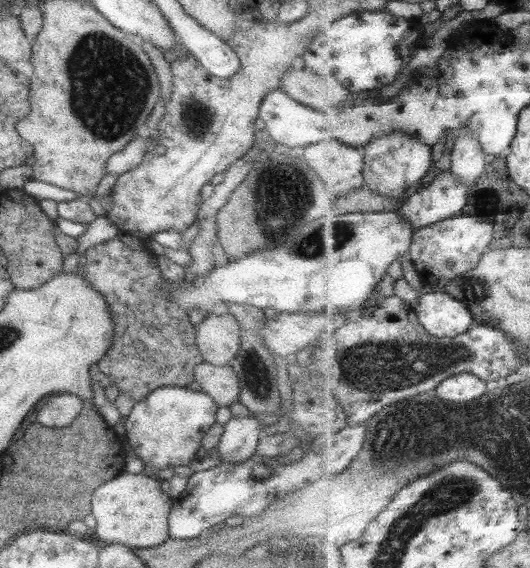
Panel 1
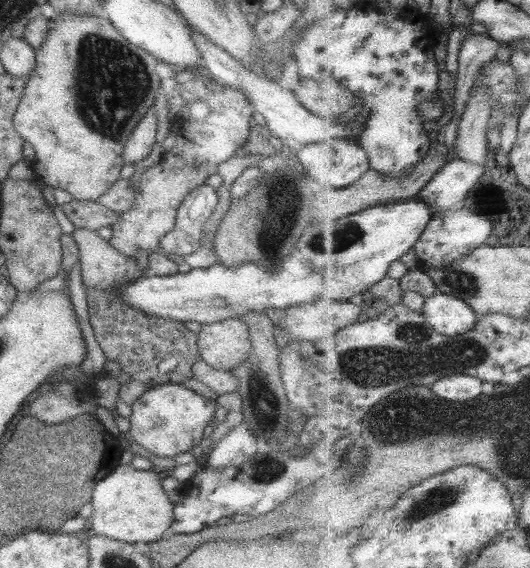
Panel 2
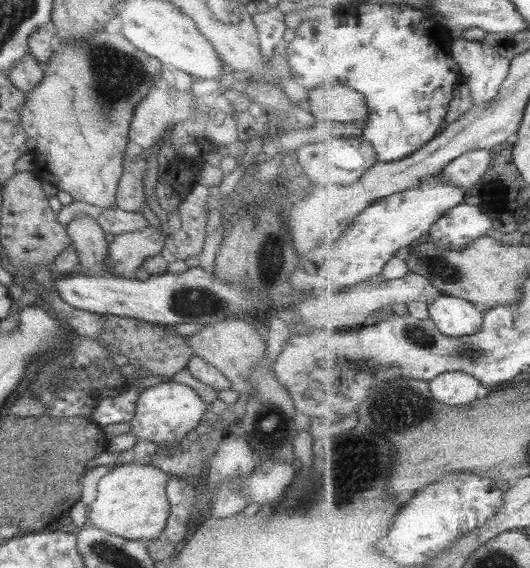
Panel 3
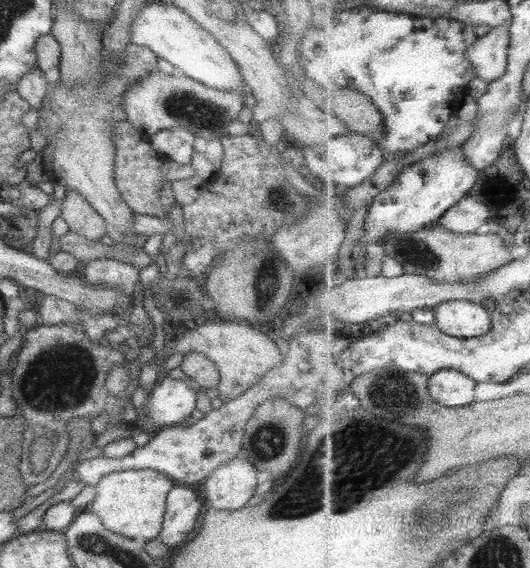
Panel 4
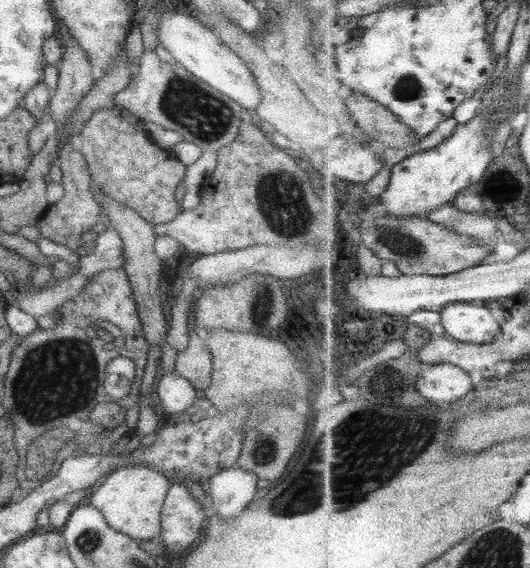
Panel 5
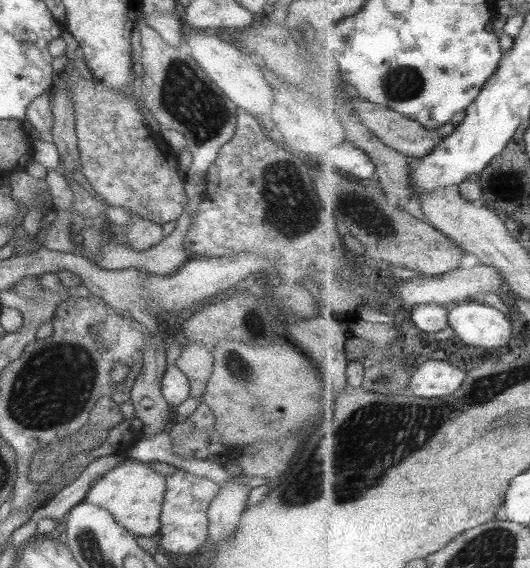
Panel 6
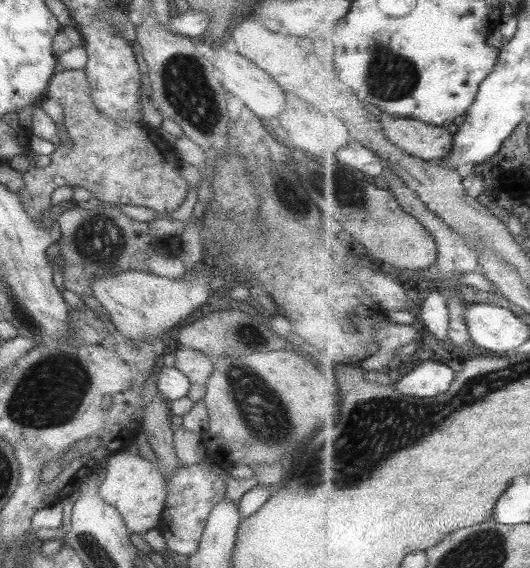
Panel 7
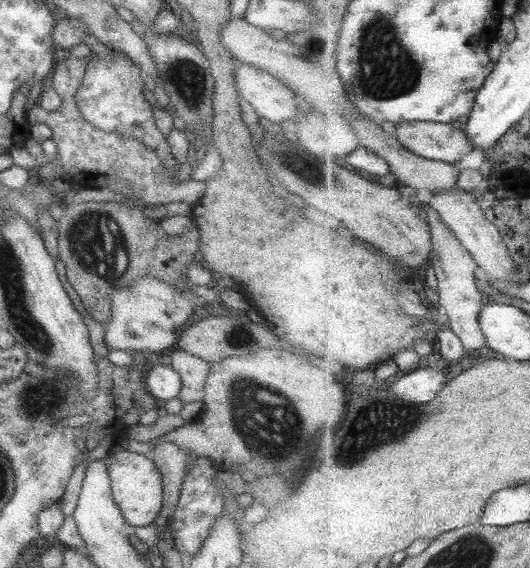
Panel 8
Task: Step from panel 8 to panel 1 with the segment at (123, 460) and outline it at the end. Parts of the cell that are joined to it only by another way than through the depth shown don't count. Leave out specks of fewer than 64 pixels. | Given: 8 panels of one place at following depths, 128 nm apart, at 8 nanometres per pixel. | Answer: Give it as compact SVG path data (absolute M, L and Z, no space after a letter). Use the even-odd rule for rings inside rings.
M121 470L121 472L95 487L90 496L90 512L95 518L95 527L89 533L93 539L103 540L108 543L124 544L130 549L149 548L168 540L168 514L173 498L160 489L160 480L143 472L132 474Z

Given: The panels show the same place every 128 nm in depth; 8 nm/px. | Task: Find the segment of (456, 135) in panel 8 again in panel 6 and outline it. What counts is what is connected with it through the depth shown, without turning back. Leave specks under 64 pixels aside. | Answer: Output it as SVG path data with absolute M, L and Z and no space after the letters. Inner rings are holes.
M353 93L353 98L355 98L353 100L355 106L354 113L359 114L358 117L362 121L362 124L367 126L385 146L389 146L409 157L423 159L423 157L427 157L433 153L444 140L444 138L441 138L439 131L424 128L419 122L410 119L400 112L391 110L381 104L369 102L355 93Z

